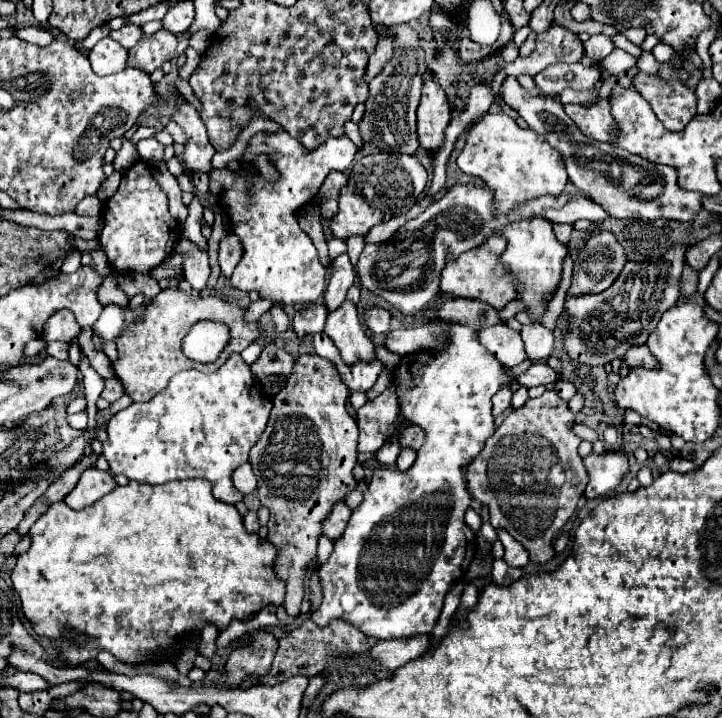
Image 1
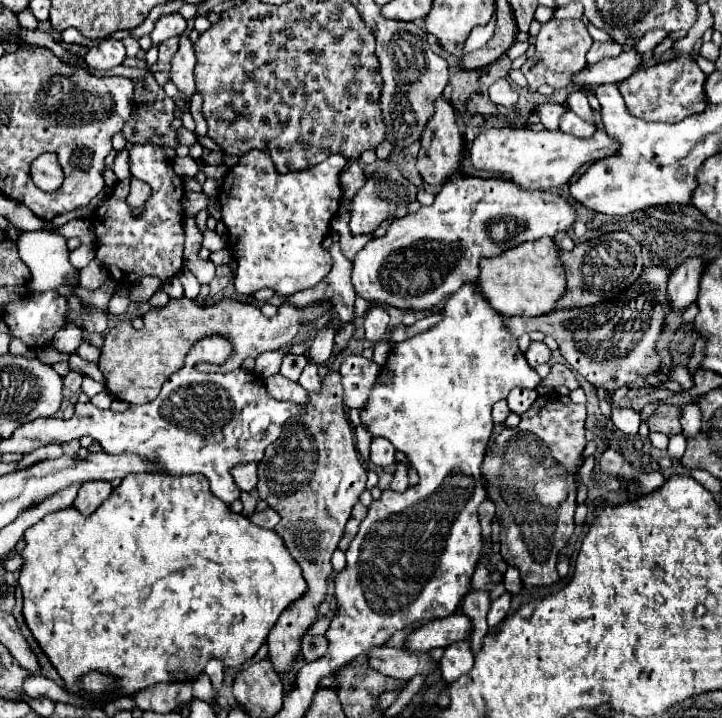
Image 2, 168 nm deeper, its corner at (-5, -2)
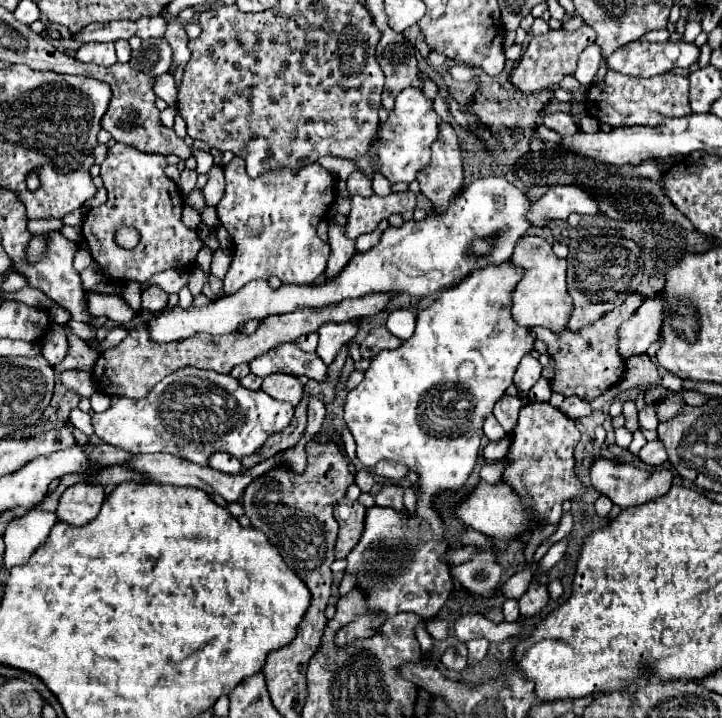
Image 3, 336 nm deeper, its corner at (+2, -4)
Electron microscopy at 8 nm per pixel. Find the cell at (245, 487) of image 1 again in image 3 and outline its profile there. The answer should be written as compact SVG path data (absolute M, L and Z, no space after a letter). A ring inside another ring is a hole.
M214 454L210 458L210 468L224 472L224 474L242 474L244 472L242 462L230 454Z

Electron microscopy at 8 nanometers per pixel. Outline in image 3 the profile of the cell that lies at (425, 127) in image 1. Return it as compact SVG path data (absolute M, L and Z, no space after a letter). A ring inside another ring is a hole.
M440 122L438 140L432 144L432 160L422 172L418 172L416 180L420 182L420 192L436 210L448 208L462 190L460 142L448 122Z

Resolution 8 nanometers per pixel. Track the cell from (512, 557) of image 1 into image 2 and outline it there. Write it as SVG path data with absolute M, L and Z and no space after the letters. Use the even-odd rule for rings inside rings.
M509 568L509 570L505 572L503 584L505 584L505 590L507 590L511 596L517 596L517 594L521 592L521 576L519 576L519 570L517 570L517 568Z

